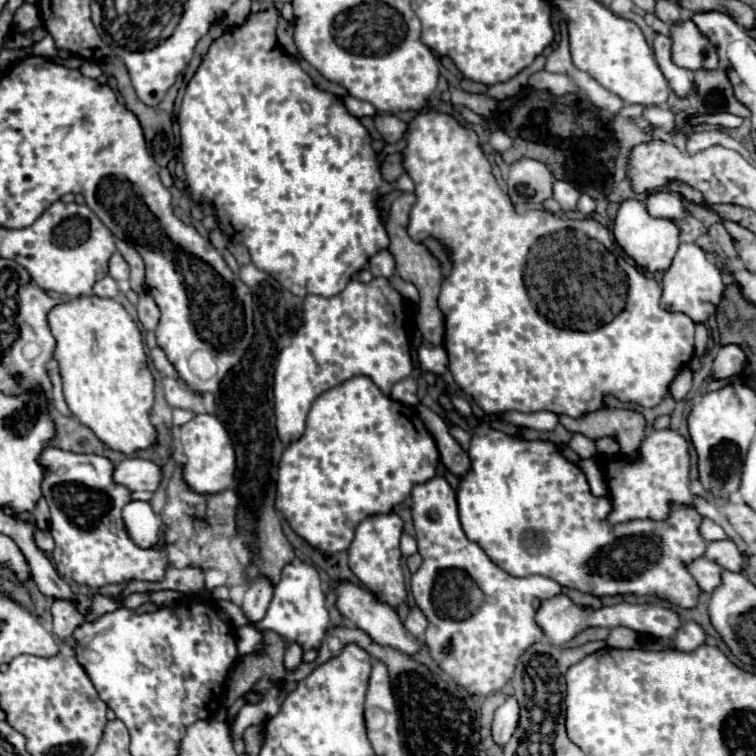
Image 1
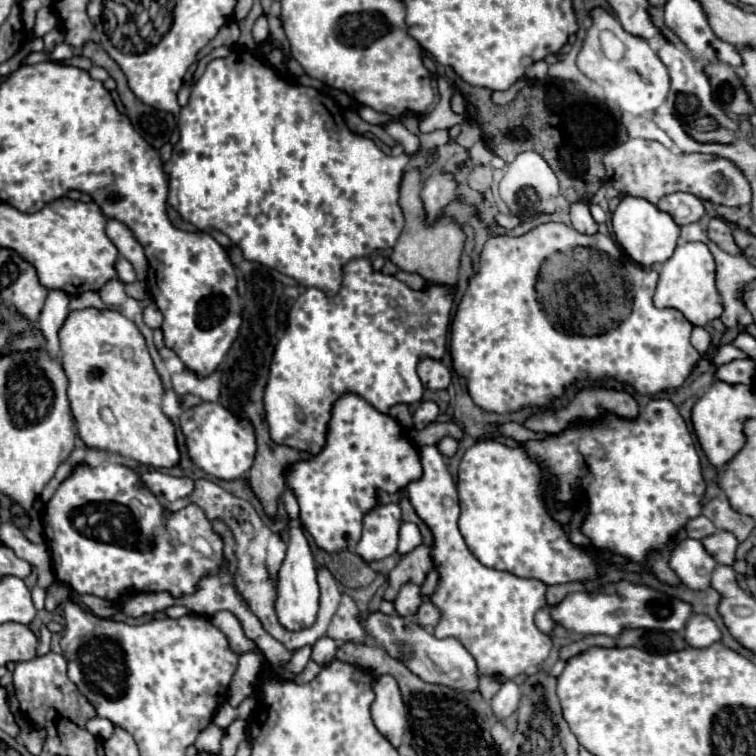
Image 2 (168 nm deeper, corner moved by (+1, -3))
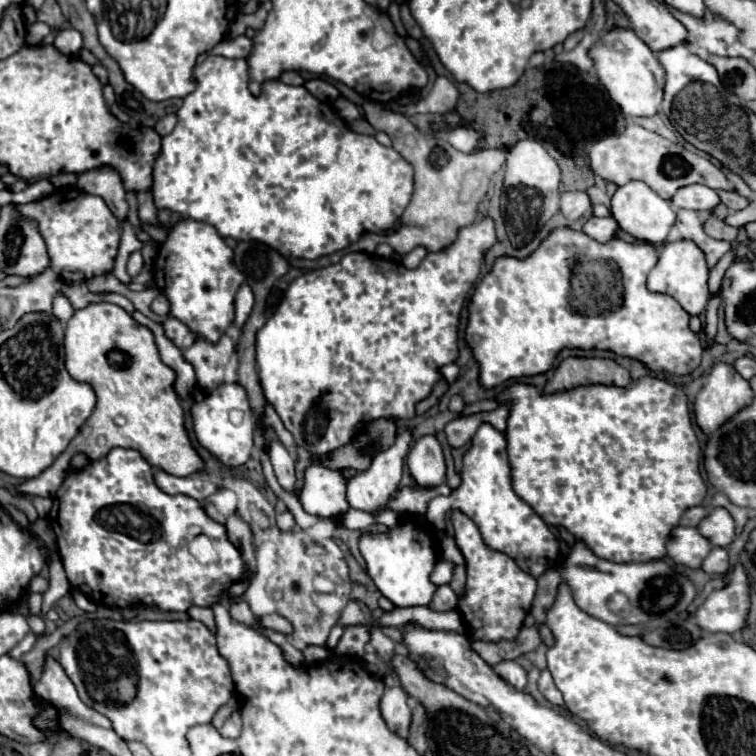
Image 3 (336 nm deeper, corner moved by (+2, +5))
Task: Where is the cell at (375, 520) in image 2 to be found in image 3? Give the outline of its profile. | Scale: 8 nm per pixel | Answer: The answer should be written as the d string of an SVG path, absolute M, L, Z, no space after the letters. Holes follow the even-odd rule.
M405 431L405 433L397 435L395 443L393 443L389 449L381 451L381 453L373 459L373 463L369 465L369 469L365 469L365 471L349 477L349 479L347 479L347 503L349 503L349 507L361 509L361 511L369 511L369 513L373 513L373 511L383 511L385 505L387 505L387 501L389 501L389 499L393 497L393 493L397 491L397 485L399 485L399 481L401 481L403 461L405 461L405 455L407 455L409 447L411 447L411 431Z

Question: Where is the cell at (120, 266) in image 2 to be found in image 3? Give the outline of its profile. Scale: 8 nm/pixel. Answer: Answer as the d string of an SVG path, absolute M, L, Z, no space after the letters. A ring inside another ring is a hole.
M135 251L135 253L131 253L131 257L129 257L127 271L129 271L129 275L131 275L131 277L137 277L141 269L143 269L143 255L141 255L139 251Z

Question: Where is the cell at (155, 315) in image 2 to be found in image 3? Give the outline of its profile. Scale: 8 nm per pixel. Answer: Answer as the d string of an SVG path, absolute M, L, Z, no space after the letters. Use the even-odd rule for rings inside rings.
M163 293L155 297L155 301L151 303L151 311L157 313L157 315L161 315L161 317L165 317L169 313L169 301L167 301L167 297Z

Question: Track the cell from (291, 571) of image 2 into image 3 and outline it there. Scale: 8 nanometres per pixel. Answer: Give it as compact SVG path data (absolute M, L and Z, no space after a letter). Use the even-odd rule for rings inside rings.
M279 439L269 441L269 455L271 455L273 471L275 471L279 485L285 491L293 491L293 487L295 487L295 459L289 455L289 451L281 445Z

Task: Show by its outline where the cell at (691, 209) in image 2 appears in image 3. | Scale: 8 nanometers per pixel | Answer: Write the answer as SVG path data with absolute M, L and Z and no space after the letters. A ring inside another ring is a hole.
M689 185L689 187L681 187L681 191L677 191L677 195L671 199L671 203L681 209L711 211L721 203L721 199L719 199L717 191L707 185Z

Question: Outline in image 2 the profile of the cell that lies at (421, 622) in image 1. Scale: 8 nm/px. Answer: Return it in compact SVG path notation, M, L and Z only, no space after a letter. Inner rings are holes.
M426 601L426 603L422 603L422 605L418 607L418 611L416 611L416 615L414 615L412 619L414 619L414 623L418 623L420 627L434 627L434 625L438 623L436 617L440 619L438 609L436 609L430 601Z

